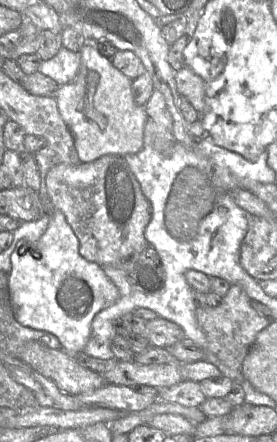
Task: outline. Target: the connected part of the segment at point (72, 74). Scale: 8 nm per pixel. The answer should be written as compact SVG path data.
M62 47L53 58L42 61L38 72L50 77L61 86L75 79L80 63L80 52L72 52Z

